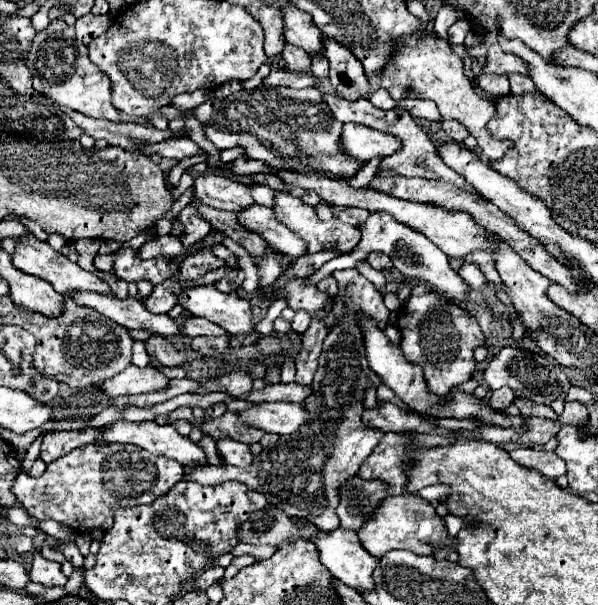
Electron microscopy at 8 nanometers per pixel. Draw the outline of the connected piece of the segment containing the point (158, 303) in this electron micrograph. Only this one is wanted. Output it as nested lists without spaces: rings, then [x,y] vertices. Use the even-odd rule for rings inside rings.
[[[166,280],[154,288],[154,292],[144,300],[144,306],[152,314],[166,314],[176,304],[176,294],[184,288],[184,284],[176,284],[172,280]],[[176,292],[176,294],[174,294]]]

